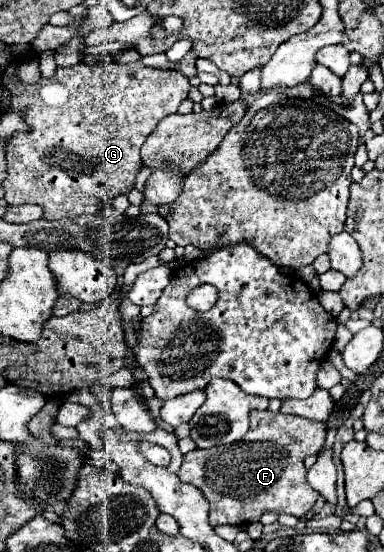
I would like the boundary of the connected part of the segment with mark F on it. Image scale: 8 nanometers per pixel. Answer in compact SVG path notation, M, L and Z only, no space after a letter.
M253 411L251 427L241 443L211 449L193 449L183 457L179 477L193 483L211 503L209 523L217 525L249 525L259 521L265 511L289 513L303 517L319 499L309 487L303 459L317 455L325 445L327 425L297 415L273 411Z

